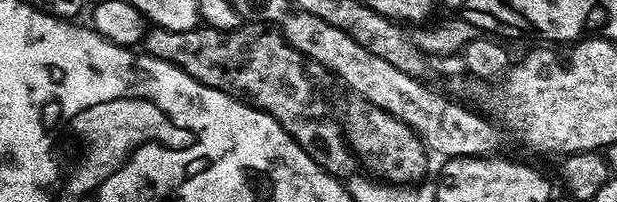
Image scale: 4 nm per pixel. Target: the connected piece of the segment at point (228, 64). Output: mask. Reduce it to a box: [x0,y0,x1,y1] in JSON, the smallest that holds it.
[143,23,359,179]

